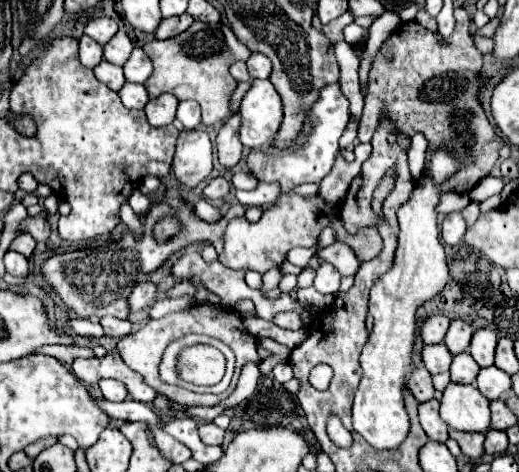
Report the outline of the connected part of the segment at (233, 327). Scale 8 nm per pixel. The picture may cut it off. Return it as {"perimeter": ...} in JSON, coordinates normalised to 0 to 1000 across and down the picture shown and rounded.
{"perimeter":[[[368,648],[368,653],[353,657],[353,661],[322,665],[310,678],[287,678],[283,691],[276,691],[276,699],[264,699],[264,703],[249,708],[245,716],[233,716],[225,725],[225,742],[233,746],[233,758],[241,763],[241,771],[249,780],[256,780],[260,788],[268,788],[283,805],[283,814],[295,818],[295,822],[303,822],[310,835],[318,835],[326,843],[337,843],[337,847],[349,847],[353,856],[364,856],[364,860],[418,860],[426,847],[434,847],[453,826],[453,814],[457,814],[453,801],[449,801],[445,818],[434,831],[422,835],[422,839],[410,839],[410,835],[376,835],[376,831],[356,826],[349,818],[329,818],[329,814],[306,805],[306,771],[310,771],[318,737],[333,720],[341,720],[341,716],[349,716],[356,708],[399,708],[407,716],[418,716],[418,720],[434,725],[449,742],[449,750],[457,758],[453,801],[461,801],[461,788],[464,788],[468,771],[476,771],[476,767],[503,767],[503,758],[495,750],[495,720],[464,691],[464,669],[449,653],[434,657],[434,661],[418,661],[418,657],[403,653],[403,648]]]}

